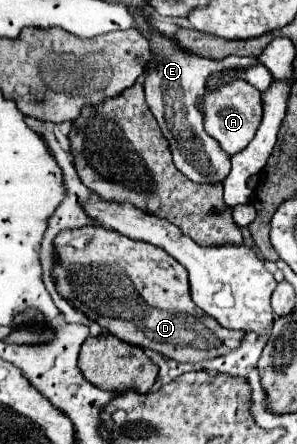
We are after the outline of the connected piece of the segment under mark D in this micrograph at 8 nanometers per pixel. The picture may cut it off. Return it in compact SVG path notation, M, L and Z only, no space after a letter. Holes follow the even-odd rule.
M88 226L88 228L58 234L56 252L58 252L58 264L54 268L54 276L56 276L58 292L64 298L68 298L90 320L98 322L102 328L106 328L110 334L118 336L124 342L130 342L140 348L156 350L178 362L210 360L216 356L224 356L228 354L228 350L234 350L242 344L244 330L222 328L214 318L204 314L204 310L200 310L190 298L186 268L180 262L176 262L170 254L166 254L164 250L148 242L126 238L118 232L106 230L104 226ZM80 234L90 236L90 242L86 244L84 250L78 250L72 246L72 240L78 238Z

